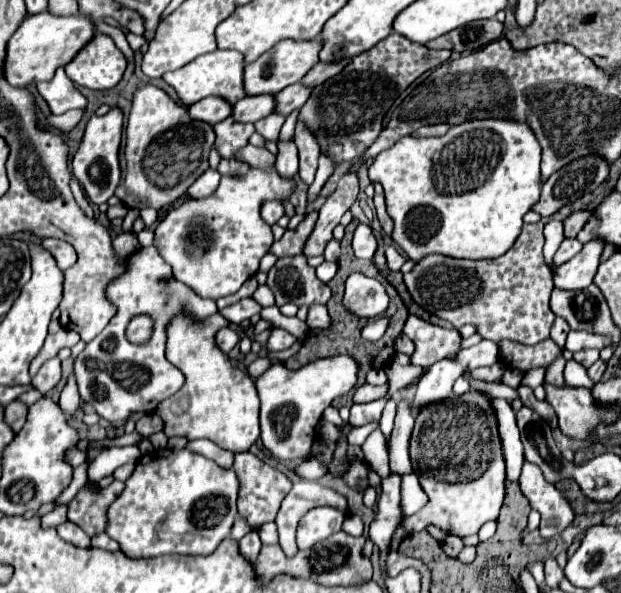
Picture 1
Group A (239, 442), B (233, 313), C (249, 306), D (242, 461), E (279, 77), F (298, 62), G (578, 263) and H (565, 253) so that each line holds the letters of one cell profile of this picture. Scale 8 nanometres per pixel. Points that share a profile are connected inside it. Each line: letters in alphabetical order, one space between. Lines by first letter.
A
B C
D
E F
G
H

